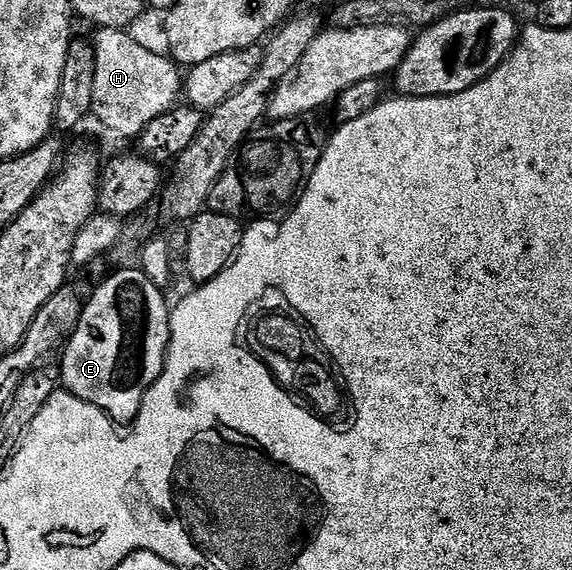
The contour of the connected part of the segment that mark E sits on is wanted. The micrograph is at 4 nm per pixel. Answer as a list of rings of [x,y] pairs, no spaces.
[[[125,266],[122,272],[117,272],[110,278],[106,284],[101,284],[93,292],[93,297],[88,298],[81,314],[81,320],[74,329],[72,336],[69,337],[63,348],[65,361],[59,364],[59,380],[63,385],[64,391],[79,397],[83,402],[94,404],[100,412],[106,412],[113,423],[118,426],[132,425],[133,421],[141,414],[141,403],[154,382],[156,382],[158,373],[152,372],[149,368],[140,368],[137,364],[117,363],[121,360],[121,355],[125,352],[125,344],[133,352],[149,352],[153,344],[149,341],[149,335],[152,334],[153,328],[145,324],[149,316],[144,312],[144,308],[161,308],[165,304],[166,293],[147,274],[142,272],[140,267]]]

